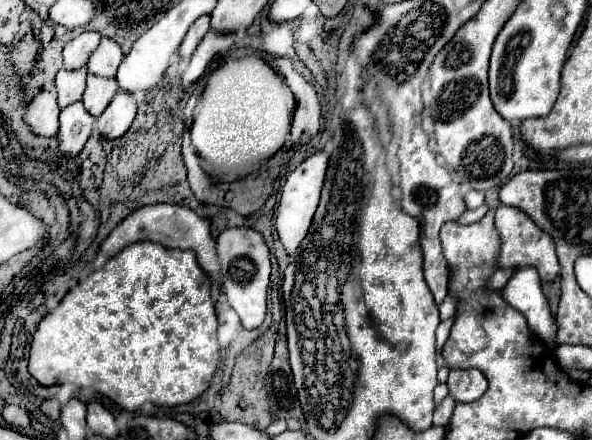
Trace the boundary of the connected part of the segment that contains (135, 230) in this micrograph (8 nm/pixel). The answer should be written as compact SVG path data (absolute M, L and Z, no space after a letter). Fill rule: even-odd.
M174 204L144 206L144 208L136 210L134 214L130 214L122 224L118 224L110 232L110 236L100 244L100 250L108 258L112 258L124 246L134 244L134 242L138 242L142 238L166 244L168 248L180 248L180 250L190 250L192 248L196 252L196 256L198 256L198 264L202 266L202 270L212 278L214 288L220 290L220 260L218 260L218 252L216 252L216 240L210 236L210 222L196 216L190 208L174 206ZM142 230L144 230L144 236L142 236ZM206 230L208 230L208 248L206 248Z

